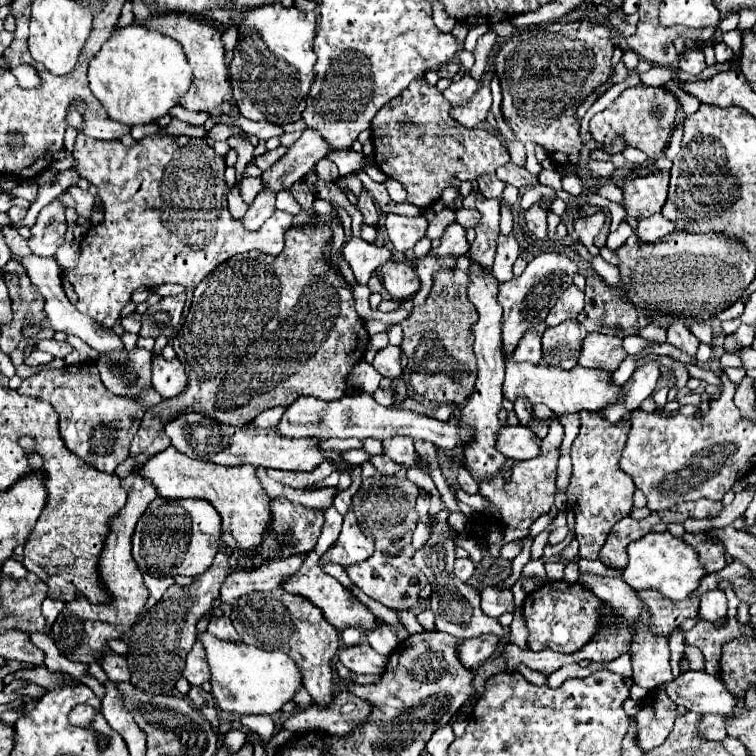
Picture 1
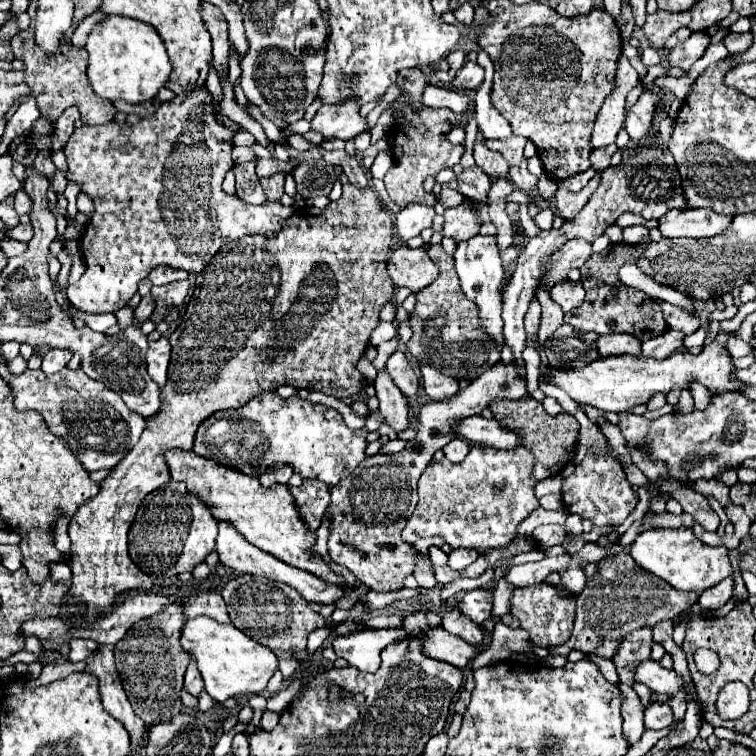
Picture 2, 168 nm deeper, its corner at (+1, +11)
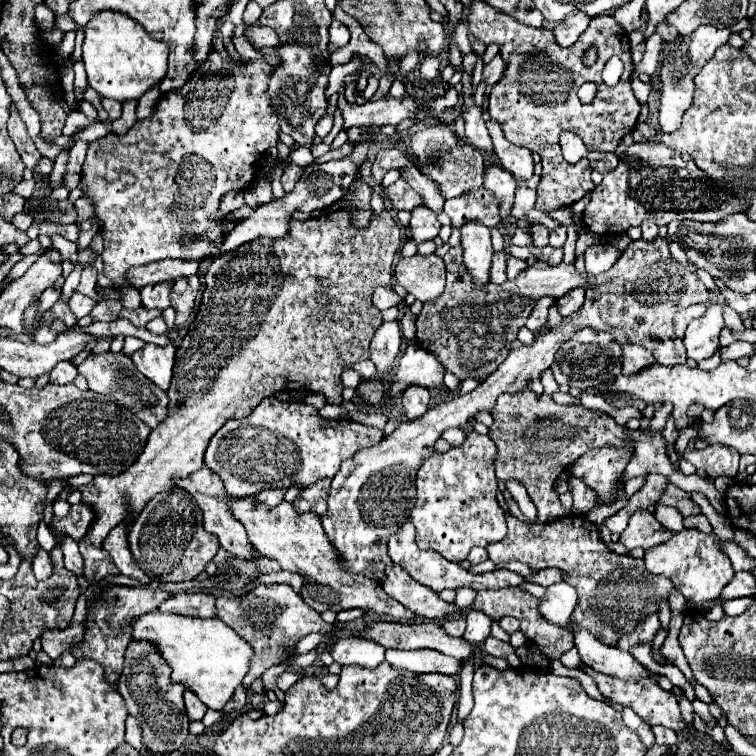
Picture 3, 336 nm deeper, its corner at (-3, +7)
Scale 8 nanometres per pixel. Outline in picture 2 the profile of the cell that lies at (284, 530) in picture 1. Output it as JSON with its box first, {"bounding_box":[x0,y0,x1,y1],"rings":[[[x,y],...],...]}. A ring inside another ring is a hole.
{"bounding_box":[290,480,330,522],"rings":[[[304,480],[302,486],[290,488],[292,496],[296,498],[296,506],[304,520],[308,522],[322,522],[324,512],[330,504],[330,488],[322,480]]]}

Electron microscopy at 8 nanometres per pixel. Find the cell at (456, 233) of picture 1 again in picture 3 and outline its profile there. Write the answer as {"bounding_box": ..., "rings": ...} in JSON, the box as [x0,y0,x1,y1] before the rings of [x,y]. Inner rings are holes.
{"bounding_box":[444,188,500,228],"rings":[[[478,188],[460,198],[446,200],[444,212],[450,216],[452,228],[462,228],[462,224],[468,224],[470,220],[480,220],[480,224],[486,224],[488,228],[500,224],[498,202],[486,188]]]}

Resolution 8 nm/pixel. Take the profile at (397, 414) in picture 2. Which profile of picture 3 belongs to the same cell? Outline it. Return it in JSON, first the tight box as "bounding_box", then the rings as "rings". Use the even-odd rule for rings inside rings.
{"bounding_box":[370,322,402,382],"rings":[[[384,322],[372,338],[370,354],[372,362],[376,364],[376,378],[380,378],[382,382],[390,378],[390,372],[400,356],[400,344],[402,344],[402,334],[398,322]]]}

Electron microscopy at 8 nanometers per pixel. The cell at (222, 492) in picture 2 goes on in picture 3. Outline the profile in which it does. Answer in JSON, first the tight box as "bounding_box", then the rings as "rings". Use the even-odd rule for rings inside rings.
{"bounding_box":[226,496,416,620],"rings":[[[228,496],[226,504],[230,504],[232,516],[244,524],[248,532],[248,540],[254,544],[258,552],[278,560],[282,570],[298,572],[304,578],[306,590],[302,590],[302,598],[316,612],[326,612],[326,610],[340,612],[350,608],[364,608],[364,610],[374,610],[378,614],[390,614],[398,620],[410,620],[416,616],[396,600],[390,600],[390,596],[382,592],[382,586],[376,584],[376,580],[370,580],[362,574],[350,574],[338,564],[338,554],[334,546],[328,542],[318,514],[314,512],[300,514],[294,508],[294,504],[286,500],[282,500],[274,508],[268,508],[262,502],[258,502],[256,496],[246,496],[246,498]]]}

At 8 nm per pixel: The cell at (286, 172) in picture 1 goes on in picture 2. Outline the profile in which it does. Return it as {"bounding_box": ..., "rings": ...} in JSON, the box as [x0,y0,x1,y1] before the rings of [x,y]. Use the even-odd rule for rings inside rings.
{"bounding_box":[312,100,370,140],"rings":[[[346,100],[336,106],[324,104],[312,120],[312,130],[320,130],[324,140],[352,140],[356,134],[370,130],[370,124],[360,116],[360,106],[354,100]]]}

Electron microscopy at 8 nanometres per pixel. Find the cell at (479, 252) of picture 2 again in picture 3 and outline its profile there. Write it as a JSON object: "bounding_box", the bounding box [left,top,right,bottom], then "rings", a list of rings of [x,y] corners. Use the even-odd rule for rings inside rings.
{"bounding_box":[462,222,492,288],"rings":[[[468,222],[462,226],[462,248],[464,248],[464,264],[470,272],[474,284],[478,288],[486,288],[490,284],[490,268],[492,268],[492,242],[490,230],[478,222]]]}

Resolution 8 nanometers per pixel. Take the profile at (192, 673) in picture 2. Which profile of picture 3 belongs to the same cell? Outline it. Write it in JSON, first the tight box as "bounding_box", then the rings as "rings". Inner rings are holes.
{"bounding_box":[184,690,206,720],"rings":[[[186,690],[184,692],[184,702],[186,702],[186,714],[190,720],[202,720],[202,716],[206,714],[206,706],[202,704],[202,700],[198,700],[198,696],[194,696],[194,692]]]}

